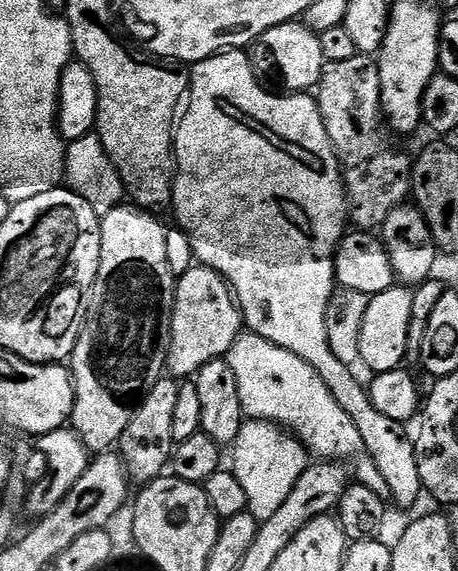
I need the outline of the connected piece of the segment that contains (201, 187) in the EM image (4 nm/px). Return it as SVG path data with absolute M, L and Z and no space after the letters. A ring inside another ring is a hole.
M225 51L218 53L214 57L207 57L204 61L195 62L190 69L190 88L186 94L186 108L179 118L178 124L174 130L174 165L177 170L189 173L188 178L177 176L172 186L172 204L174 214L180 221L189 221L186 225L186 232L189 237L196 239L192 242L192 251L195 260L201 265L210 267L224 276L228 282L236 299L236 304L240 306L240 316L243 324L251 332L257 333L263 339L270 343L277 344L278 347L285 348L286 351L293 352L300 359L304 359L317 372L333 393L334 399L337 400L338 406L342 407L350 419L354 421L354 426L358 427L358 432L362 435L362 440L366 443L366 451L374 459L374 464L378 467L379 474L386 479L389 487L389 495L393 502L397 501L402 508L408 509L415 503L419 497L422 497L424 484L418 475L418 459L416 458L416 443L406 430L405 422L386 419L386 415L378 415L368 398L368 390L363 384L356 382L356 377L351 368L340 362L330 351L328 343L328 308L332 302L332 294L338 288L336 280L336 251L341 241L346 236L346 230L350 225L350 214L348 212L348 194L344 188L344 174L340 167L340 161L336 158L334 147L330 143L330 135L326 135L326 123L322 123L320 107L316 104L315 96L307 92L283 95L284 97L275 97L272 93L267 93L260 86L257 70L254 68L254 62L247 52L244 51ZM224 221L224 241L199 241L199 237L208 237L212 233L215 225L220 225Z

